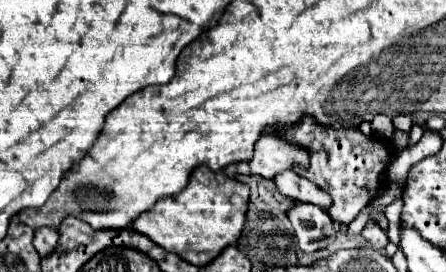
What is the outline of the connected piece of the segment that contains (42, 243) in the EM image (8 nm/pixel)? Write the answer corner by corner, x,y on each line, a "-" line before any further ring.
37,228
33,246
39,252
39,256
49,256
49,254
53,254
57,240
59,240
59,234
53,228

